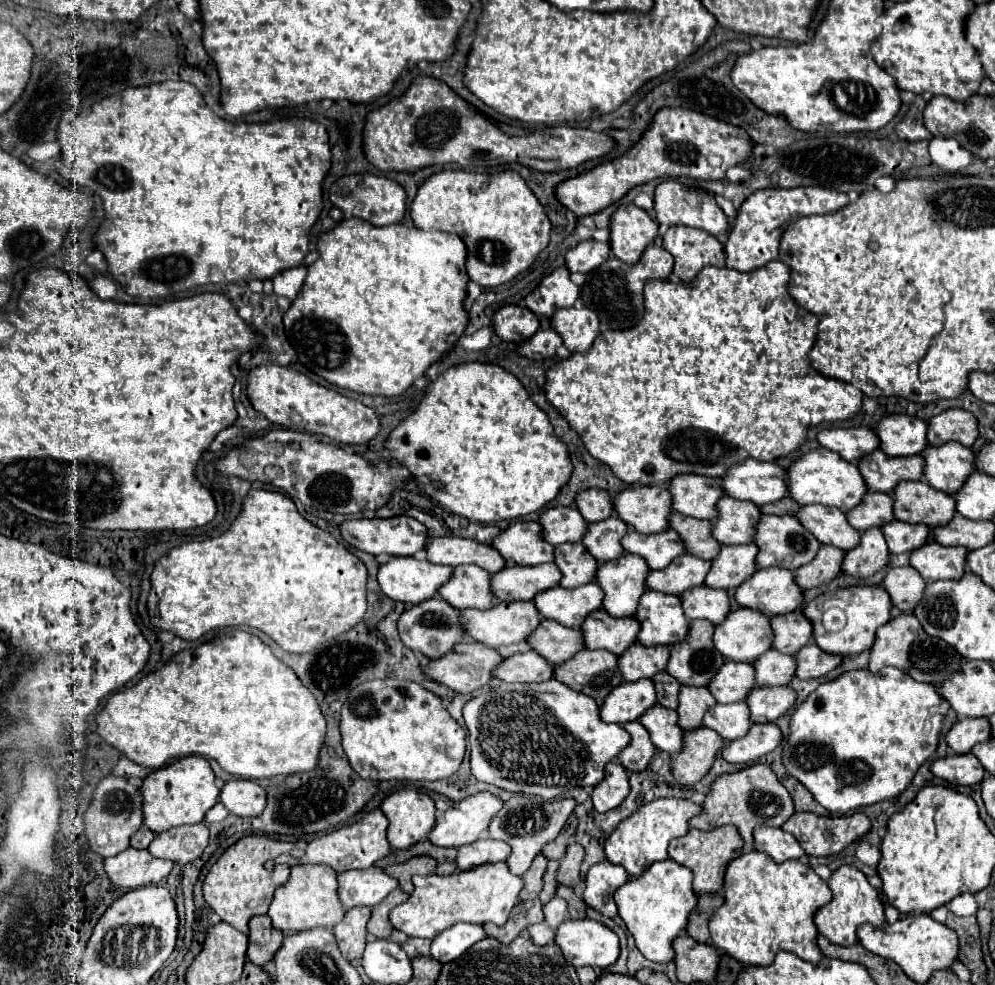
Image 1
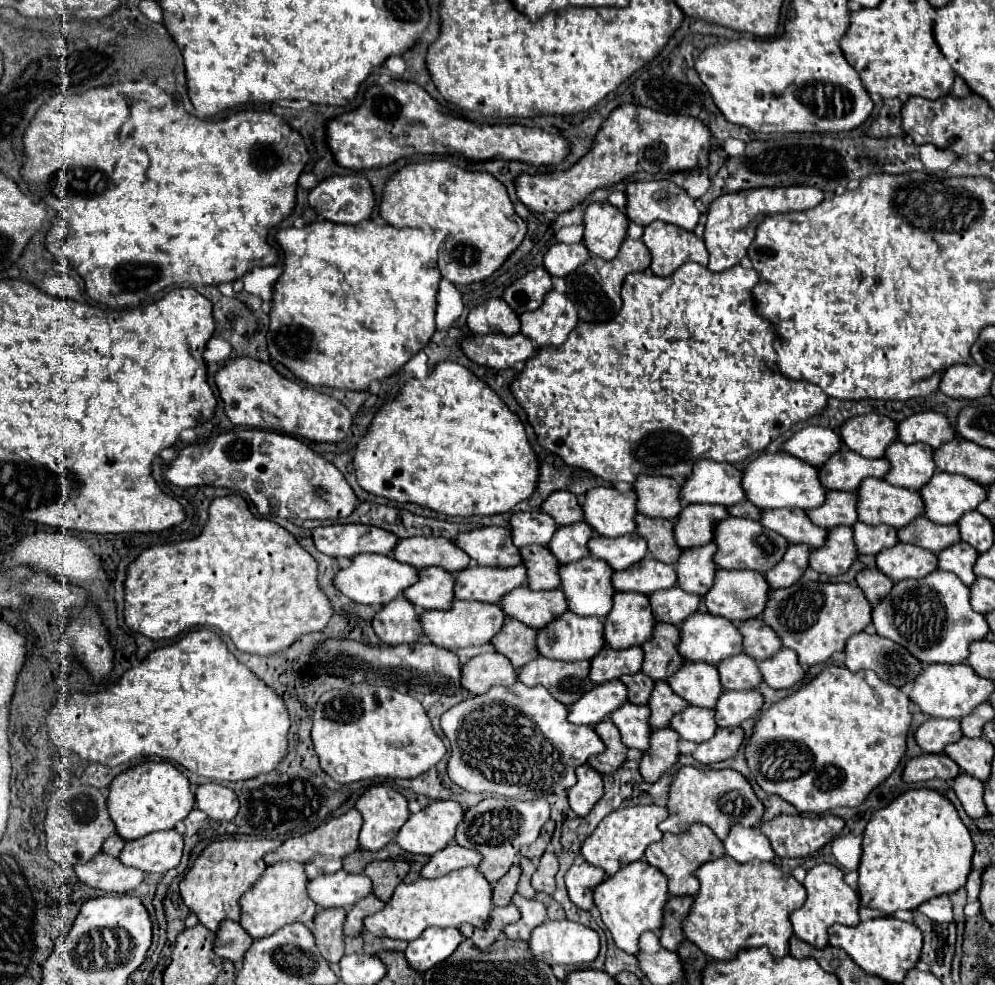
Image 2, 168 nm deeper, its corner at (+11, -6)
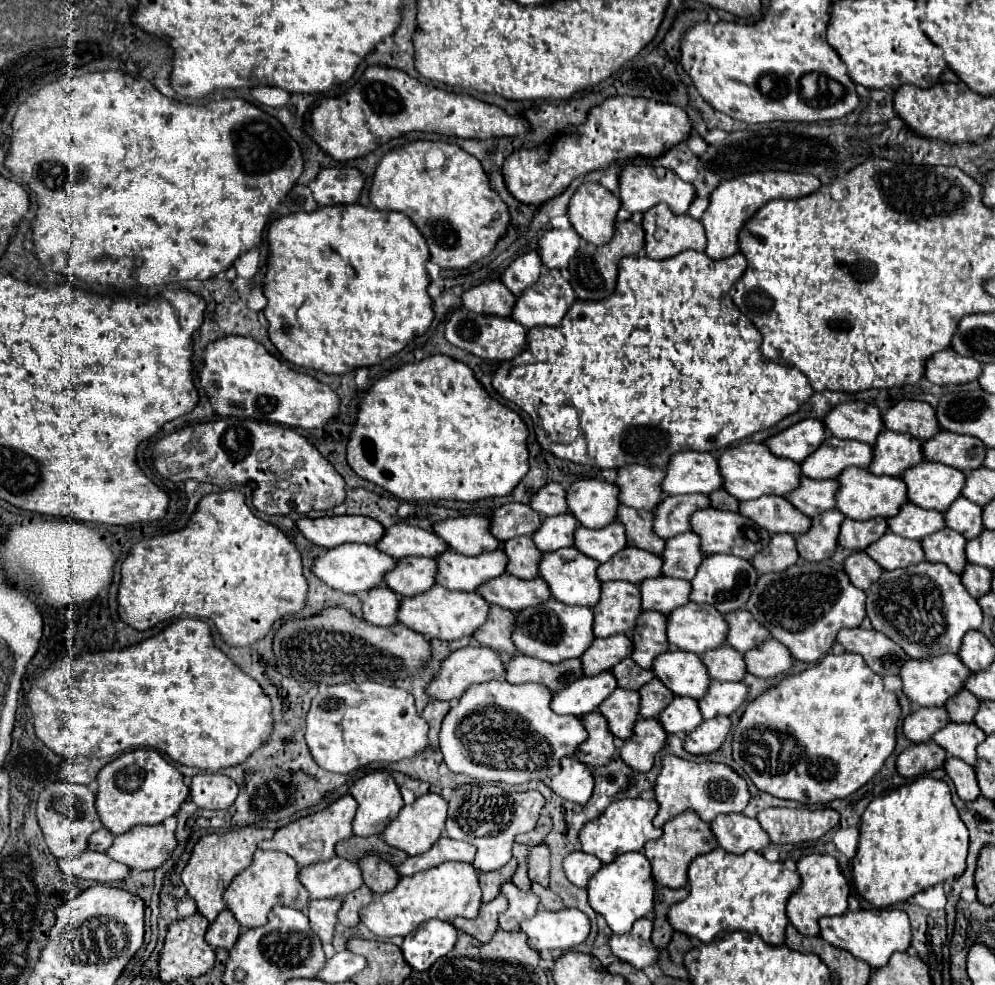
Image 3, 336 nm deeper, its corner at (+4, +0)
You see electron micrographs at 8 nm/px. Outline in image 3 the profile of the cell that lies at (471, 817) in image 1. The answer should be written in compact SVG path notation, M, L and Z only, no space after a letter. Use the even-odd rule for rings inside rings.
M425 794L417 798L413 804L403 806L399 816L385 828L383 838L389 846L395 846L411 856L423 854L441 838L441 832L445 830L445 816L447 816L447 800L439 794Z

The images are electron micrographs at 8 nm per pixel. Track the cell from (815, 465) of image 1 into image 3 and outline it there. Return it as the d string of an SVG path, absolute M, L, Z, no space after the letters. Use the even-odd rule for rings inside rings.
M743 442L743 444L727 450L719 458L719 468L725 478L725 490L729 494L733 494L735 498L739 498L741 502L755 500L765 494L787 496L789 492L799 488L801 478L803 478L801 464L797 464L789 458L775 456L775 454L771 454L771 450L765 444L755 444L755 442Z

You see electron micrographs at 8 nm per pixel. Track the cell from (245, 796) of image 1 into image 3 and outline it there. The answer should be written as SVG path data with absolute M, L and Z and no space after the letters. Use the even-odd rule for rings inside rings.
M197 774L191 782L191 800L205 810L223 810L239 796L239 786L223 774Z

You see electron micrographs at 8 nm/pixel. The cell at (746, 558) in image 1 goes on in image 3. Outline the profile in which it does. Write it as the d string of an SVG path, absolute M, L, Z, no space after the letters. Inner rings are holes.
M685 532L667 540L661 558L665 576L693 580L697 568L701 566L701 560L705 560L705 554L701 552L699 536L695 532Z

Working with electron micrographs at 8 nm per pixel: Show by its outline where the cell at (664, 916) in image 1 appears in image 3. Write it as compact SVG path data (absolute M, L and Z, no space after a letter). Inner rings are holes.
M629 852L629 854L619 854L611 864L605 864L591 880L587 886L589 892L589 904L591 908L601 914L609 928L615 934L625 934L629 928L639 918L653 916L653 896L655 896L655 882L653 882L653 872L651 864L645 858L643 852Z

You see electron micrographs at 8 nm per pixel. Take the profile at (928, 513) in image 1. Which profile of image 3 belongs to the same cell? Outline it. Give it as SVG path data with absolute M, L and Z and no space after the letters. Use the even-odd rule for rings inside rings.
M845 468L837 478L841 488L837 492L837 510L841 510L847 518L853 520L871 520L877 516L891 518L899 512L903 504L909 502L907 488L901 478L893 476L875 476L867 468Z

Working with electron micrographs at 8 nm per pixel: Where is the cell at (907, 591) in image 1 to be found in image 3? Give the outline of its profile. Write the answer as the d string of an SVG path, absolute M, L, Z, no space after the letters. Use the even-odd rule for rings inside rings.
M865 552L851 554L843 566L853 584L861 590L867 590L873 584L873 580L879 580L883 572L883 568L877 562L873 562L873 558L869 558Z

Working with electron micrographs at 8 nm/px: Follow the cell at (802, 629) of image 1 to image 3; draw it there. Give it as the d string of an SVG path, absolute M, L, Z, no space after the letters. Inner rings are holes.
M749 610L731 612L725 616L725 620L729 624L727 644L739 652L753 650L753 648L761 646L761 642L771 638L769 630L761 628L761 624L757 624L757 620L753 620L753 614Z

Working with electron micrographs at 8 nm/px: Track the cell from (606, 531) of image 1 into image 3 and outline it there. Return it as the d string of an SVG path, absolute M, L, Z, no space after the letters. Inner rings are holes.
M561 514L545 518L541 528L533 534L533 540L541 552L555 552L557 548L573 546L573 530L577 530L577 518L573 514Z

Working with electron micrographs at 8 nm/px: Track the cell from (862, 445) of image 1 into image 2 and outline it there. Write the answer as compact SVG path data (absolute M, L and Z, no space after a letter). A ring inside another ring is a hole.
M806 426L798 430L790 440L786 440L782 444L782 450L812 466L822 466L822 462L826 462L826 458L830 458L830 454L834 454L834 450L838 450L840 446L840 436L834 430Z

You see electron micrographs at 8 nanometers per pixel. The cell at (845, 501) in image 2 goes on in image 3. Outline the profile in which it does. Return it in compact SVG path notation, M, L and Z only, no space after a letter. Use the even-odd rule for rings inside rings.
M803 478L799 488L787 496L787 500L803 514L817 516L829 508L837 508L837 480L813 480Z

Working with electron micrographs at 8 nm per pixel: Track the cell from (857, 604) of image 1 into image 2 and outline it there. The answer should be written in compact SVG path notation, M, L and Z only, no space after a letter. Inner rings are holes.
M798 580L788 588L772 588L766 608L758 618L778 634L782 646L798 654L802 668L810 668L826 662L834 652L844 652L846 638L862 632L870 624L870 610L872 606L854 584Z

